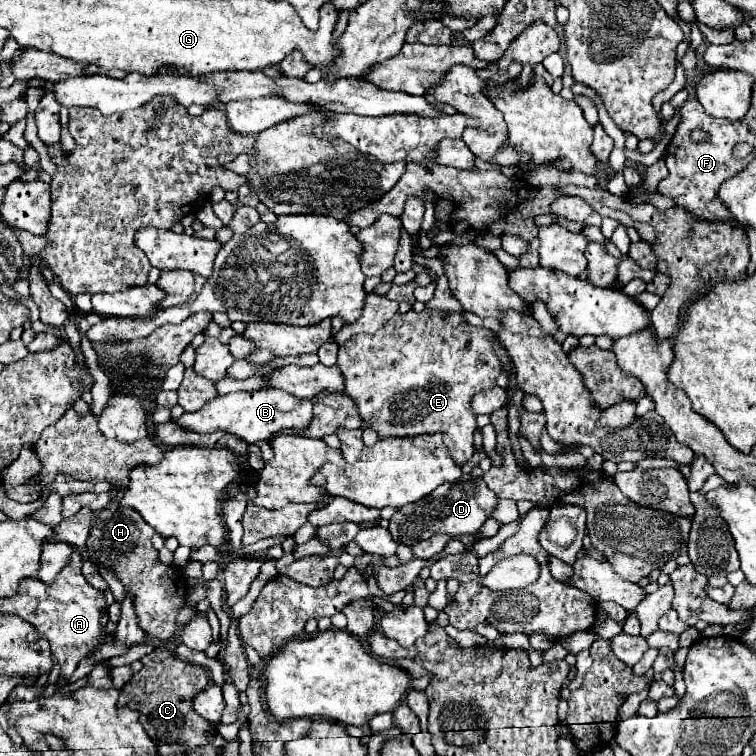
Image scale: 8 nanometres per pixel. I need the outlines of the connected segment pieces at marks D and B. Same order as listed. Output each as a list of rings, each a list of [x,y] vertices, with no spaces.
[[[466,473],[454,485],[440,485],[434,493],[430,493],[430,497],[424,497],[414,505],[406,505],[398,509],[390,519],[388,531],[398,543],[404,545],[416,545],[418,541],[430,539],[436,533],[448,533],[456,537],[478,531],[486,523],[486,519],[492,517],[496,507],[498,507],[496,493],[492,493],[480,477]]]
[[[262,389],[262,391],[238,391],[228,395],[218,395],[206,409],[196,413],[182,413],[178,419],[172,419],[176,425],[180,425],[186,431],[194,433],[232,433],[240,437],[246,443],[266,441],[270,435],[282,431],[282,429],[306,429],[312,417],[312,401],[310,399],[298,399],[290,393],[282,393],[280,389]]]

